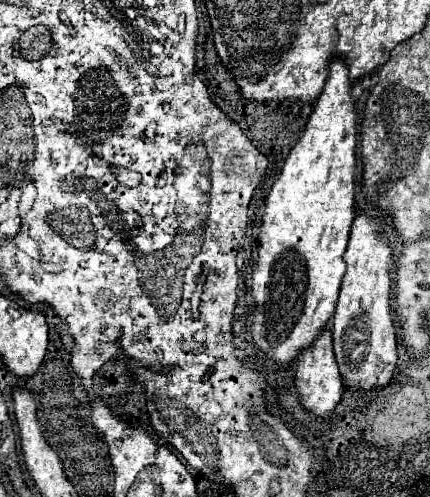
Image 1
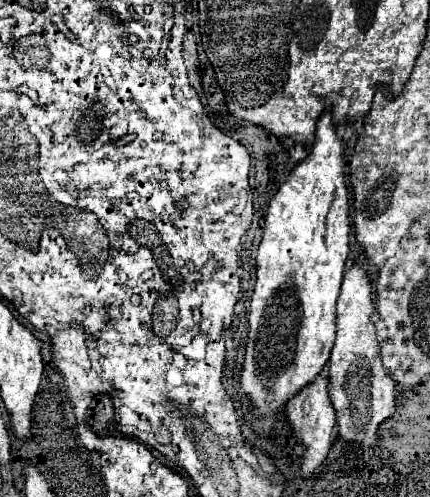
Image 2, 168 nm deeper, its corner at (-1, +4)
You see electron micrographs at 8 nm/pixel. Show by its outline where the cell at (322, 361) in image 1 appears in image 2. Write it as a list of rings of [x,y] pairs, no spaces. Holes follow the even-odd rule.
[[[316,376],[316,380],[308,386],[304,386],[294,400],[290,400],[286,404],[286,412],[292,424],[294,434],[302,440],[302,444],[306,446],[306,454],[302,460],[302,474],[310,476],[326,458],[330,446],[332,446],[332,436],[334,436],[334,428],[336,428],[336,412],[332,408],[332,400],[330,400],[330,378],[328,376]]]

